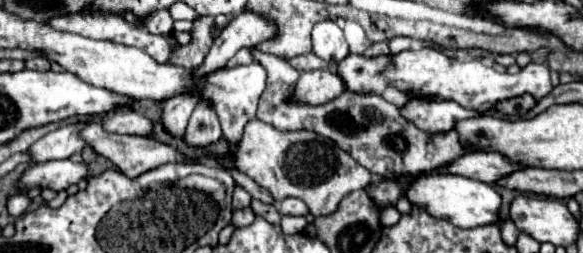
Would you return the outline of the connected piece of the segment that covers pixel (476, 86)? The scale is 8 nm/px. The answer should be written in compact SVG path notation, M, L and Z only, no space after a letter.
M433 48L405 50L391 58L387 56L365 58L365 56L349 54L345 60L337 64L337 72L343 78L347 90L375 92L395 106L403 106L409 94L415 94L415 96L433 96L437 100L455 100L465 108L487 110L493 108L495 102L505 98L513 98L529 92L535 96L535 100L541 100L553 90L547 64L531 62L521 72L509 74L509 72L497 72L493 66L485 66L481 60L469 60L469 62L449 60L447 56L443 56Z

